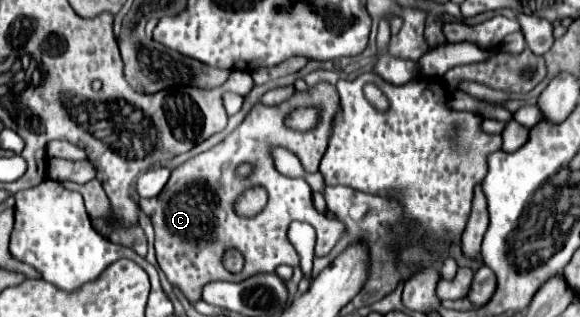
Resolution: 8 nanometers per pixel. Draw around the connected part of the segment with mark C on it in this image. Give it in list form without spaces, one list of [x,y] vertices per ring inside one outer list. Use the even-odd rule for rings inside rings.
[[[321,81],[307,91],[295,91],[291,99],[277,107],[253,105],[245,119],[213,149],[203,151],[171,171],[165,189],[153,199],[141,199],[141,209],[151,217],[155,227],[155,251],[157,263],[167,281],[181,289],[191,301],[201,299],[203,285],[211,281],[243,281],[255,273],[271,273],[279,265],[299,265],[299,255],[287,239],[287,229],[293,221],[305,221],[317,231],[315,255],[327,255],[337,239],[343,235],[343,223],[321,215],[311,201],[311,187],[305,179],[291,179],[281,175],[273,161],[271,149],[283,147],[299,157],[307,171],[317,171],[319,161],[331,139],[331,127],[339,113],[339,93],[335,85]],[[299,105],[317,105],[321,109],[319,125],[313,131],[297,133],[285,127],[283,119],[287,111]],[[249,163],[253,167],[249,177],[239,177],[237,167]],[[263,185],[269,191],[267,207],[255,217],[239,217],[233,211],[233,201],[243,189]],[[235,247],[245,257],[245,267],[239,273],[229,273],[223,263],[223,251]]]

